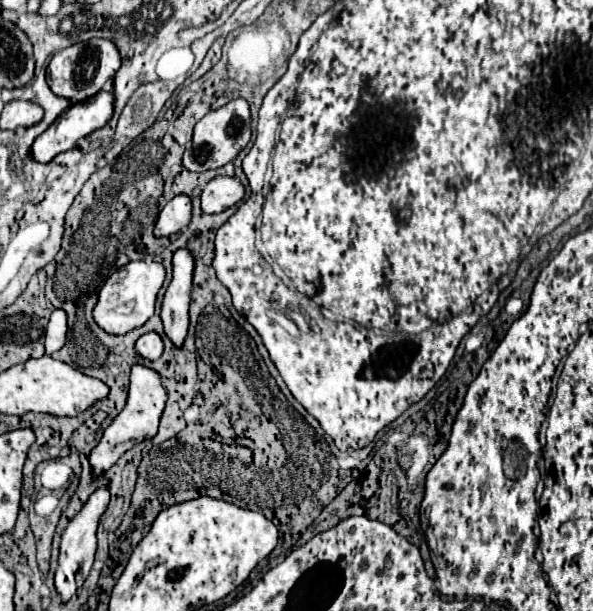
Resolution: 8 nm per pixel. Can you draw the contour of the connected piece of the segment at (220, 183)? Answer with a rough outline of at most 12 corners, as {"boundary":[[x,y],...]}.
{"boundary":[[214,177],[202,191],[204,213],[222,213],[244,197],[236,177]]}

